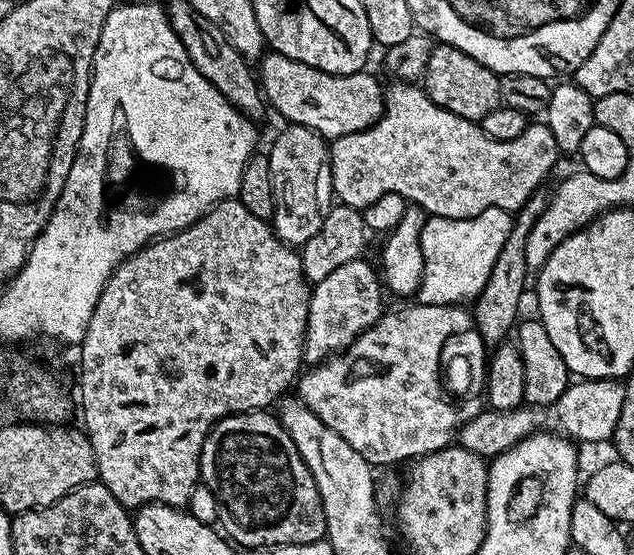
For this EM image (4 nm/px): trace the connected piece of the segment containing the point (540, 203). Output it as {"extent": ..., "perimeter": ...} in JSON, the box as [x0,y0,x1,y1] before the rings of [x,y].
{"extent":[470,191,548,347],"perimeter":[[[537,191],[530,195],[530,199],[526,199],[526,203],[520,209],[515,210],[510,239],[506,239],[502,251],[498,251],[498,259],[494,259],[494,268],[490,270],[490,279],[486,279],[486,287],[482,287],[482,291],[474,299],[470,312],[485,346],[495,347],[501,344],[507,338],[504,336],[513,332],[521,316],[520,300],[524,297],[524,285],[527,286],[530,281],[526,273],[526,243],[531,228],[547,207],[548,200],[547,192]]]}

